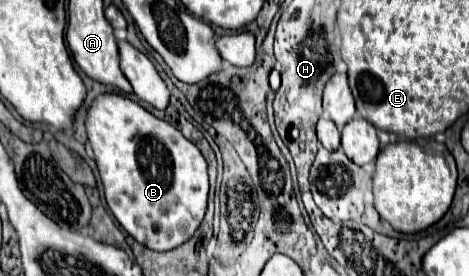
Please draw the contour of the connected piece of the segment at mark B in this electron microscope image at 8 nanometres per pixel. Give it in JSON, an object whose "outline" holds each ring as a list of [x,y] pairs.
{"outline":[[[121,93],[97,95],[85,113],[85,129],[95,153],[95,163],[101,175],[105,201],[119,225],[137,243],[153,251],[169,251],[189,241],[207,213],[209,195],[207,161],[197,149],[197,145],[191,143],[177,127],[173,127],[165,119],[155,117],[137,101],[127,99]]]}

